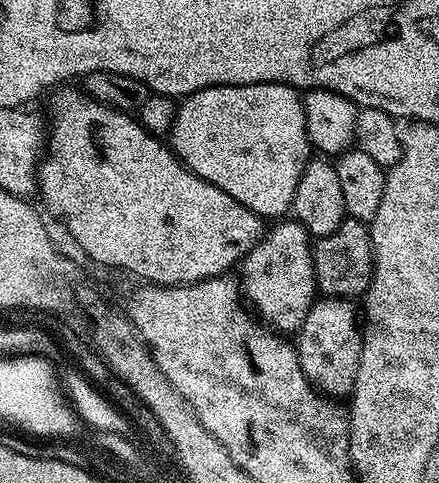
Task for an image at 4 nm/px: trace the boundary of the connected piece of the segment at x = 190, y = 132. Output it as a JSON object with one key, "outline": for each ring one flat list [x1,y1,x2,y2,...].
{"outline":[[282,82,209,86,198,90,179,105,168,142,174,155,192,173,216,184,216,188,228,192,232,200,240,200,244,208,256,212,263,220,278,220,291,213,296,184,300,184,300,176,312,157,310,138,306,135,302,94]]}

